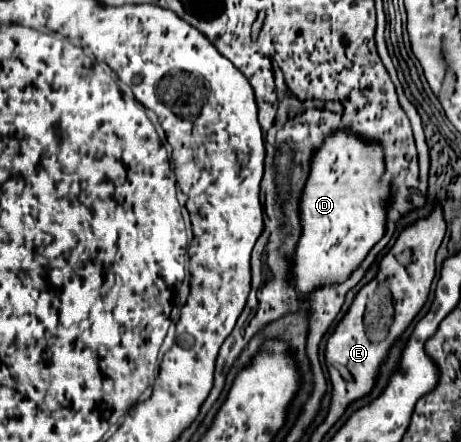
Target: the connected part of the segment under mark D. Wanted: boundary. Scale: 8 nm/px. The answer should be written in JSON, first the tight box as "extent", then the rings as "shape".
{"extent":[292,130,390,292],"shape":[[[346,130],[326,138],[312,158],[312,172],[300,206],[302,236],[292,264],[300,292],[312,292],[312,288],[332,280],[344,280],[364,260],[368,250],[384,236],[388,196],[390,180],[384,174],[378,144],[364,144]]]}

